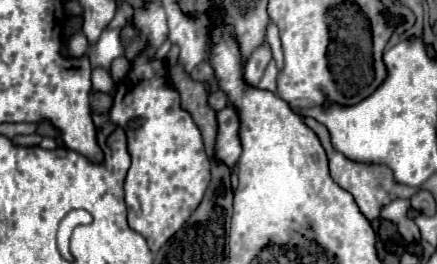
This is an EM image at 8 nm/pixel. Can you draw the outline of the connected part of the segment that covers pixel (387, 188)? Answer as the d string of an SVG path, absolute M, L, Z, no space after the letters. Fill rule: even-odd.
M306 117L304 123L318 135L320 143L322 143L324 147L328 147L328 149L324 149L324 151L326 151L326 155L328 155L332 179L334 179L342 189L346 189L348 193L354 195L354 201L356 201L356 205L360 207L360 213L362 213L368 221L378 219L378 217L380 217L380 211L382 211L388 203L392 203L396 197L400 197L400 199L410 199L410 197L416 193L416 189L412 189L412 187L408 187L408 185L400 185L398 181L394 181L392 169L386 169L388 165L360 163L360 161L352 161L352 159L344 157L342 153L336 153L336 149L330 145L330 137L328 137L326 127L324 127L322 123L318 123L316 119ZM330 147L332 147L332 149L330 149Z

